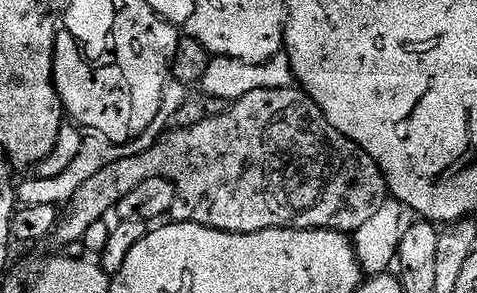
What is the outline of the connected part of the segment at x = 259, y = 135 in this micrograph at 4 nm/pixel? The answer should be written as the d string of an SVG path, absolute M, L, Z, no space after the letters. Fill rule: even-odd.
M300 87L289 88L251 91L251 95L240 97L237 101L232 102L226 108L229 109L226 113L221 113L218 117L209 117L206 121L191 126L190 129L177 129L174 133L166 132L152 147L144 149L139 155L131 155L127 159L119 159L115 163L103 167L103 171L98 171L88 183L83 183L83 187L79 187L79 191L75 191L75 195L69 200L63 216L58 220L55 237L58 237L65 245L73 245L76 241L77 244L84 242L87 227L91 227L91 223L106 220L110 216L108 213L112 214L116 210L117 204L127 195L131 195L131 191L135 191L135 187L139 187L139 183L147 183L147 179L155 179L156 177L167 179L177 189L175 217L178 222L190 221L196 225L202 225L208 229L218 229L224 233L258 233L269 229L327 229L353 235L370 218L374 218L375 213L383 207L386 198L390 196L389 184L385 181L385 176L381 174L381 168L375 163L375 159L371 159L371 155L367 155L367 151L363 151L363 147L359 147L335 127L331 127L331 123L323 115L321 108L309 98L309 94L304 89Z

